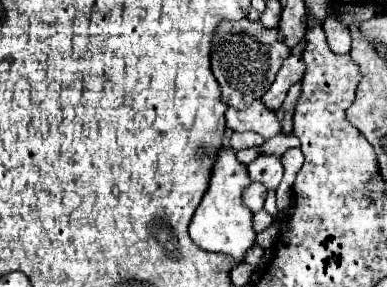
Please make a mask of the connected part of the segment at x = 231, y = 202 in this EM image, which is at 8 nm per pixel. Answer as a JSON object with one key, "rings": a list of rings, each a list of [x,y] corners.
{"rings":[[[220,150],[214,162],[208,192],[196,208],[190,222],[192,242],[210,252],[222,252],[232,256],[238,264],[244,262],[246,252],[256,244],[256,232],[252,228],[252,212],[242,204],[242,192],[248,188],[248,170],[236,160],[236,150]]]}

